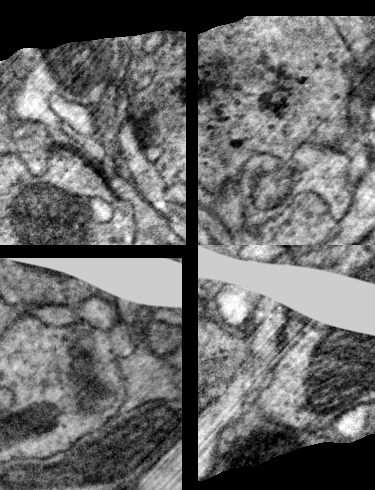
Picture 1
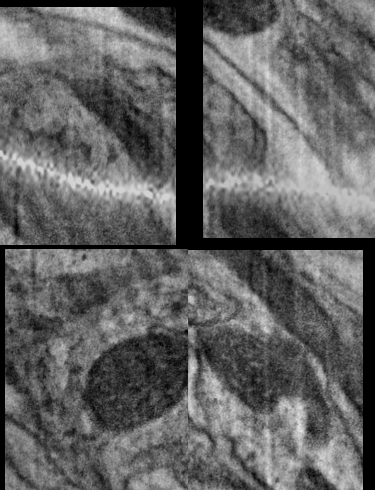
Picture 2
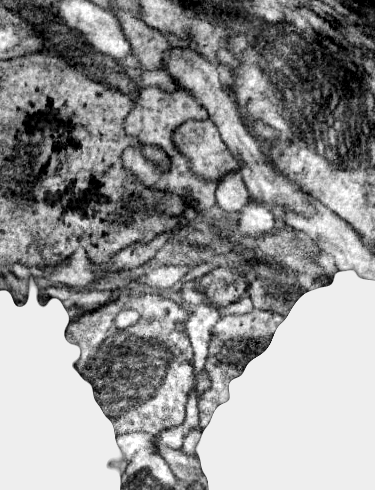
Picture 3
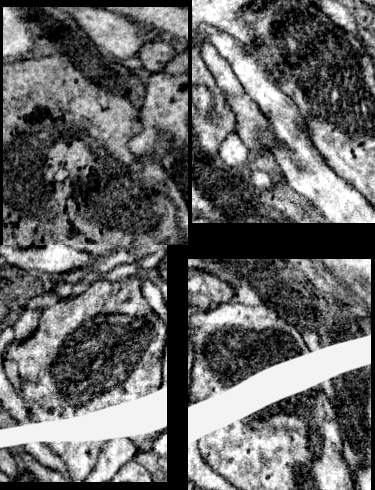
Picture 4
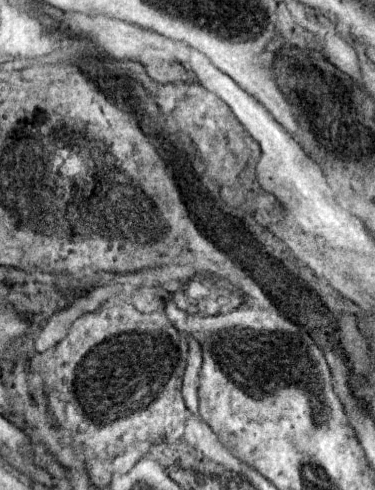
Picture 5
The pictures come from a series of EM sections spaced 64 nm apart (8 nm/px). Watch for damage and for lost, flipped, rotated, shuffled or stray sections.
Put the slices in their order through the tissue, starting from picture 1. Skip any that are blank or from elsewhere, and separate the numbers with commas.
1, 3, 4, 5, 2

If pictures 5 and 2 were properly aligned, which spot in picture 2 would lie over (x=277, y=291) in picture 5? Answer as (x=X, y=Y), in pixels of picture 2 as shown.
(x=274, y=298)

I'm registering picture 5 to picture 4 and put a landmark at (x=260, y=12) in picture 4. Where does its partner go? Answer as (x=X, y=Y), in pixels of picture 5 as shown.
(x=261, y=54)

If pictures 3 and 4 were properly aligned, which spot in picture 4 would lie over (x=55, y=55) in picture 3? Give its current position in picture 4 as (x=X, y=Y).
(x=56, y=55)

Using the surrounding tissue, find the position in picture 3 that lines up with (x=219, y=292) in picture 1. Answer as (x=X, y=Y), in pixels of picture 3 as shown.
(x=237, y=231)

